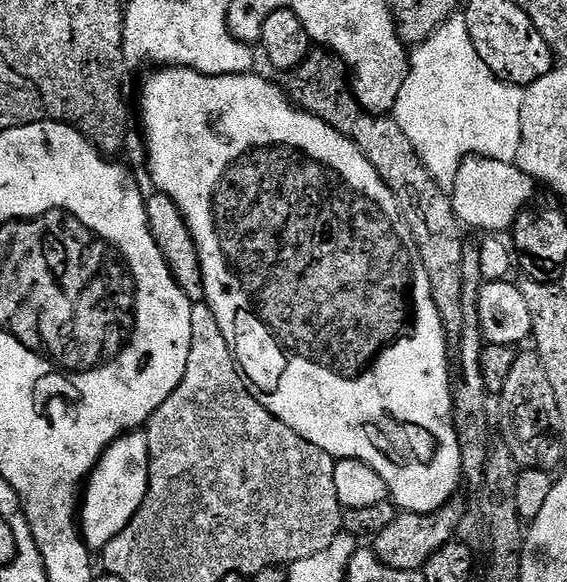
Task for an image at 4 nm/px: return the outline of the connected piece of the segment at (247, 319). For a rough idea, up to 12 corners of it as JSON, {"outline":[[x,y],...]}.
{"outline":[[255,74],[142,88],[251,394],[434,512],[452,352],[398,199]]}

